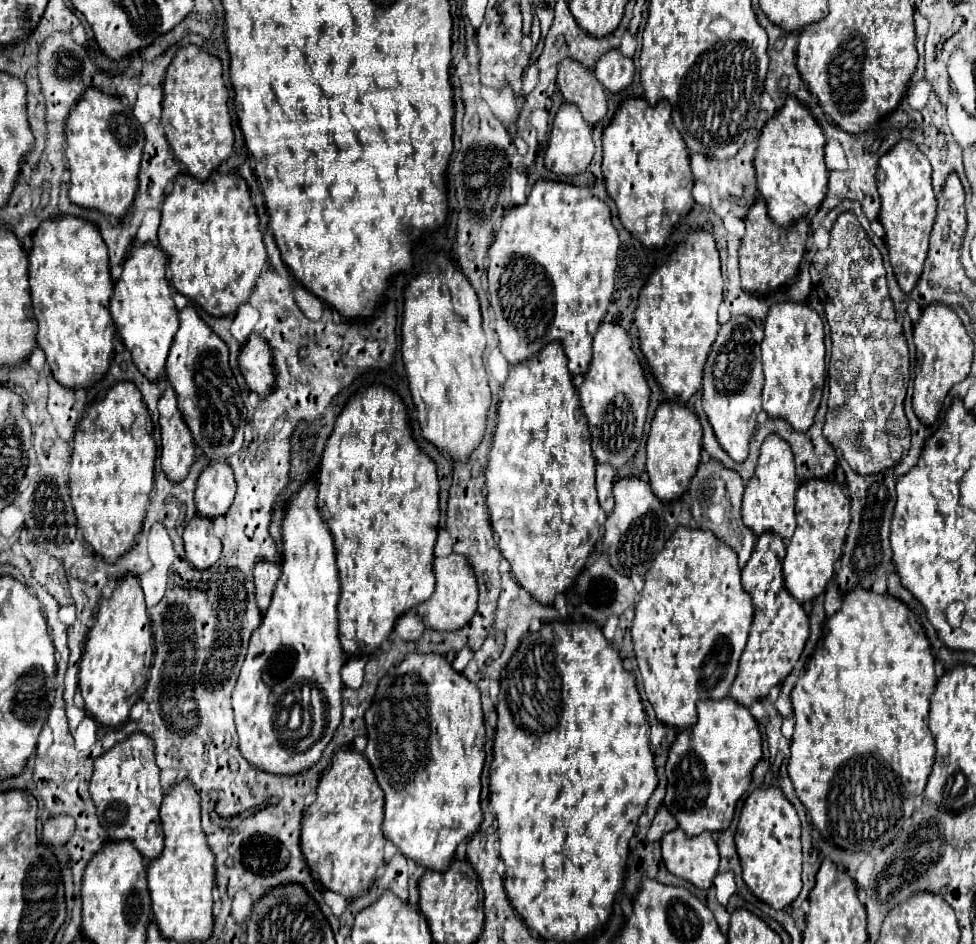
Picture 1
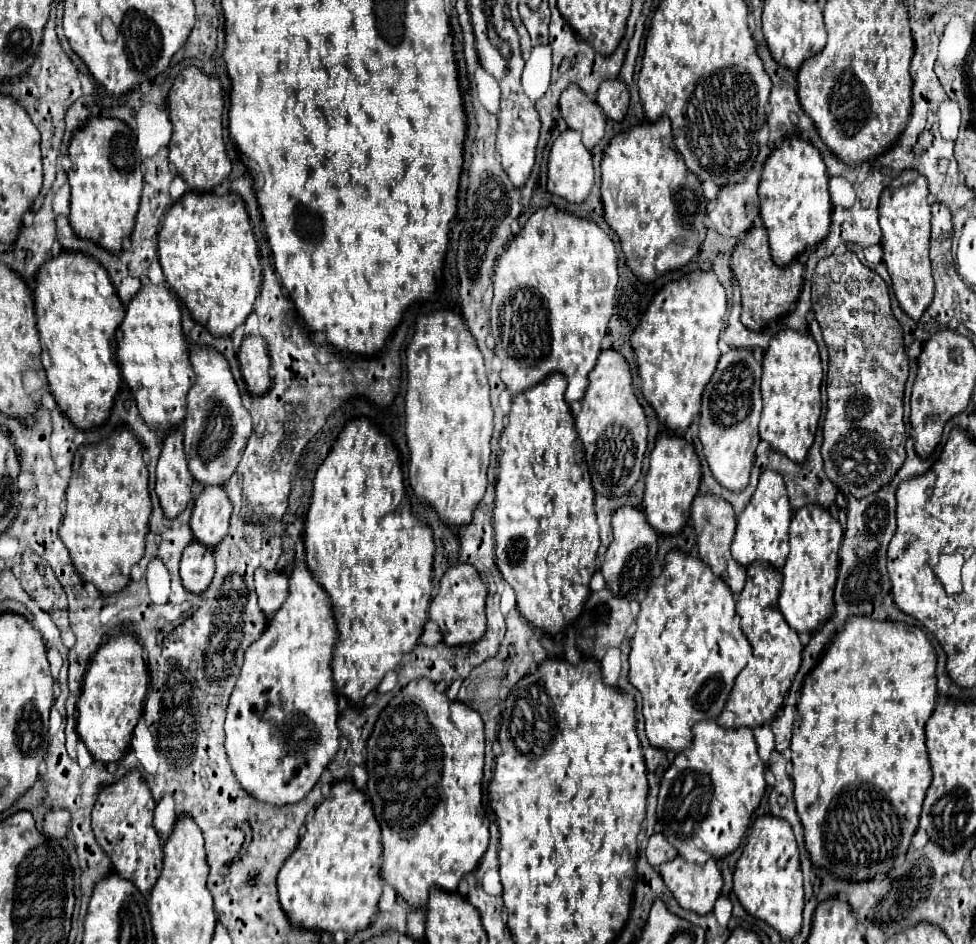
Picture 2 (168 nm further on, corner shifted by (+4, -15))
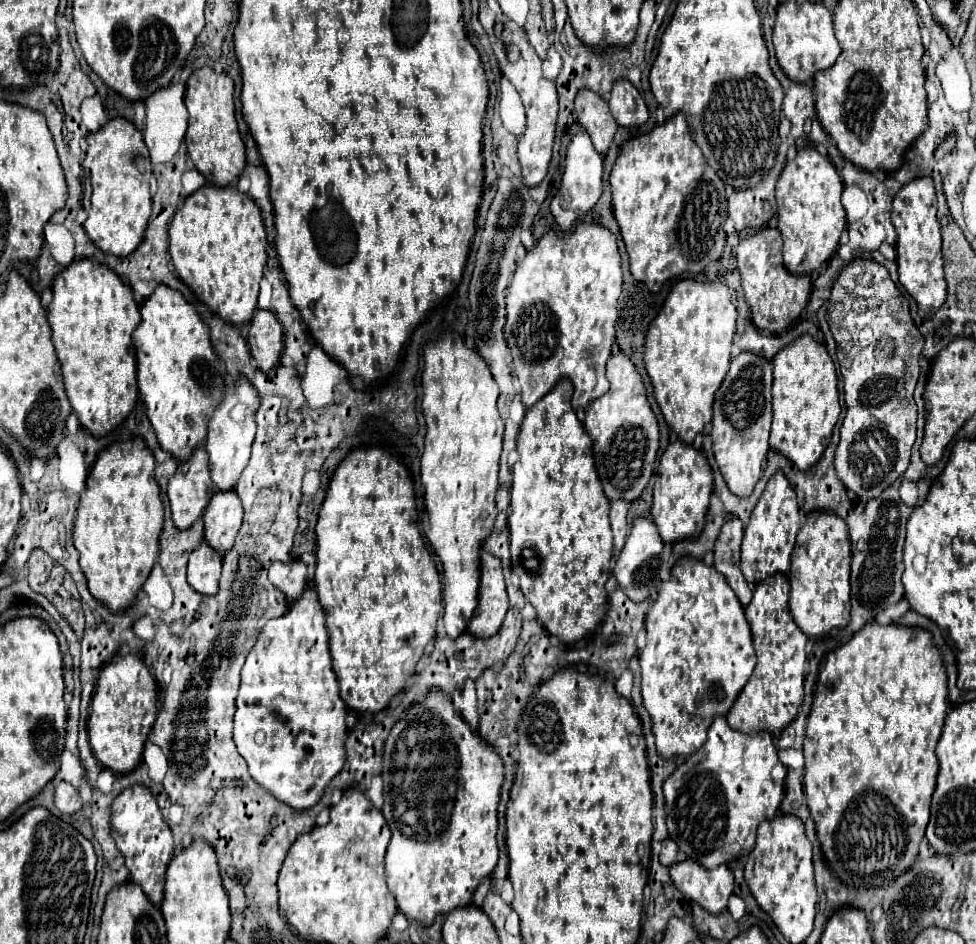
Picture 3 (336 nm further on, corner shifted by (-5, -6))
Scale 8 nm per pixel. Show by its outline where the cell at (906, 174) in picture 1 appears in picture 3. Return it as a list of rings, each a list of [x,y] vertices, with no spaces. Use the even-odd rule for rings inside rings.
[[[930,176],[904,184],[892,202],[892,224],[896,228],[896,262],[900,284],[916,300],[922,318],[930,318],[946,300],[946,280],[942,272],[940,226],[936,220],[936,194]]]

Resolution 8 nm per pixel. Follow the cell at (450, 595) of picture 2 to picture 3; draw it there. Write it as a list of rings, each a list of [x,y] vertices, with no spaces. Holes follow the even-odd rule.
[[[482,552],[478,606],[468,622],[468,632],[476,638],[494,636],[502,626],[506,610],[508,610],[508,596],[500,560],[488,552]]]

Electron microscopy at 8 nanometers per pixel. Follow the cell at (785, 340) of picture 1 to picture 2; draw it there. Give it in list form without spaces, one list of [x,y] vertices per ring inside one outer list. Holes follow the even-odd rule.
[[[785,329],[771,339],[763,357],[763,415],[759,423],[759,435],[771,445],[771,449],[783,453],[795,463],[803,463],[815,441],[817,423],[821,417],[821,381],[823,367],[817,351],[817,343],[811,335],[803,335],[793,329]]]

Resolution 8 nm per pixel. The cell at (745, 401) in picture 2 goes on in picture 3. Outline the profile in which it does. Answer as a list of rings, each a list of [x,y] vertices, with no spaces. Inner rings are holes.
[[[740,352],[730,360],[730,370],[720,384],[714,404],[712,404],[712,448],[718,468],[732,490],[732,494],[750,496],[756,482],[762,474],[762,464],[770,450],[768,446],[768,432],[772,420],[772,406],[770,406],[770,392],[772,392],[772,366],[770,362],[752,352]]]

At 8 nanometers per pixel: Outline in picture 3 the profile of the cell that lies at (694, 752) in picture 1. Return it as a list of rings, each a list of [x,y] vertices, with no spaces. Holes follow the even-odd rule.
[[[716,716],[708,728],[708,740],[704,742],[700,754],[686,758],[684,764],[680,764],[664,782],[670,838],[688,858],[700,862],[704,868],[716,868],[734,860],[740,852],[750,852],[752,844],[756,842],[758,824],[778,814],[786,772],[786,766],[778,760],[770,732],[738,732],[726,724],[724,716]]]

